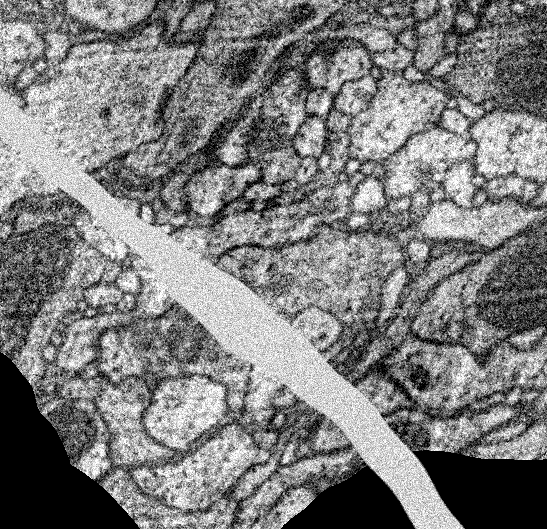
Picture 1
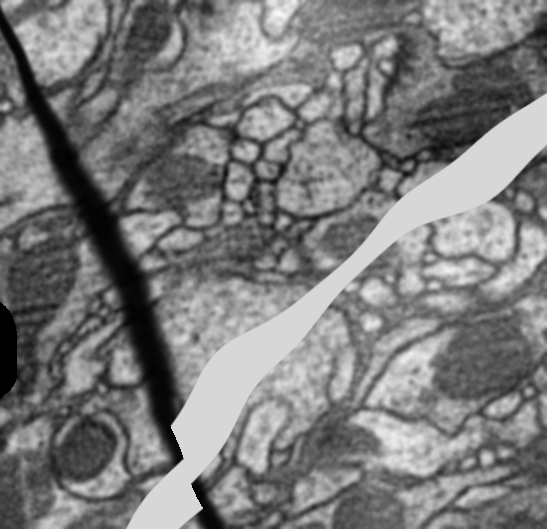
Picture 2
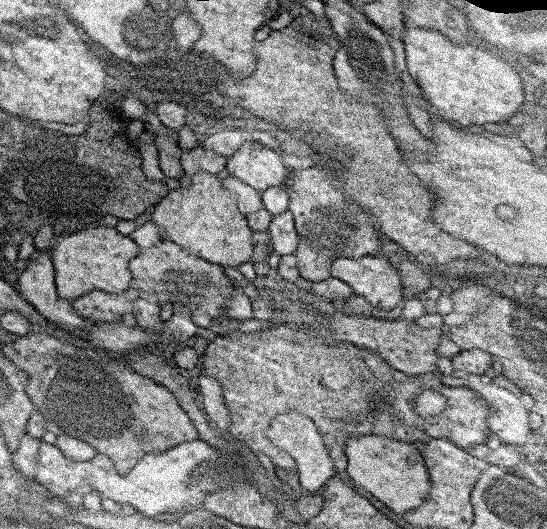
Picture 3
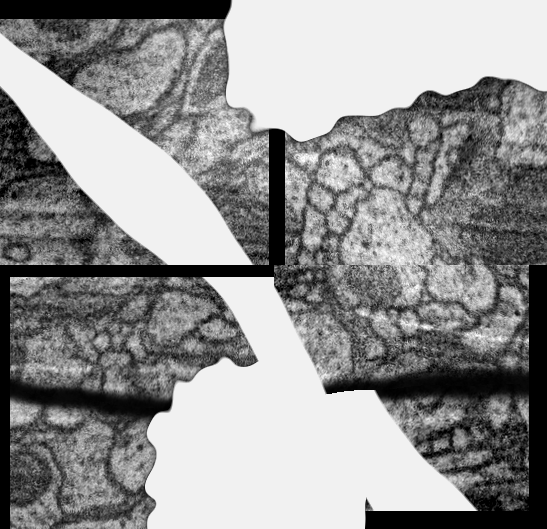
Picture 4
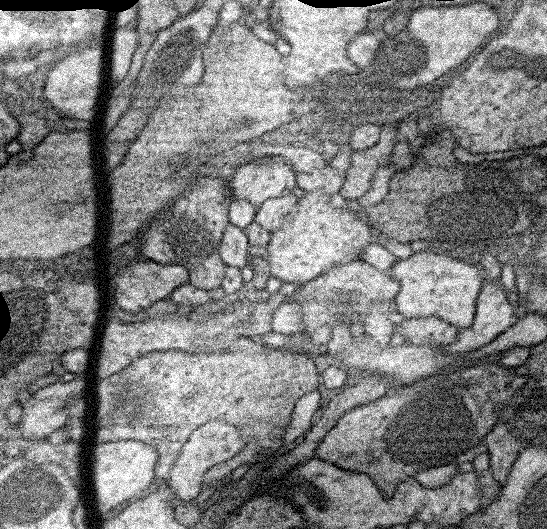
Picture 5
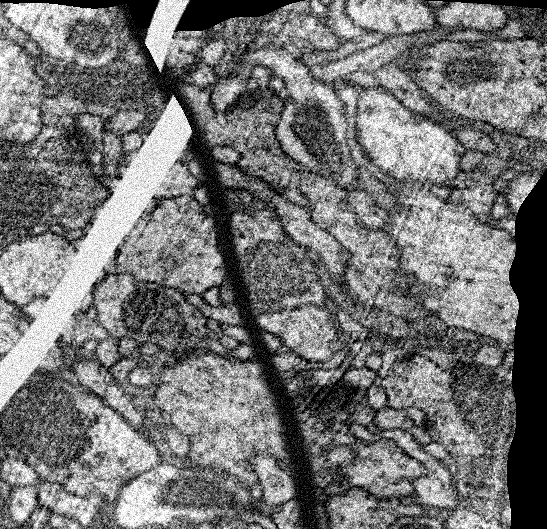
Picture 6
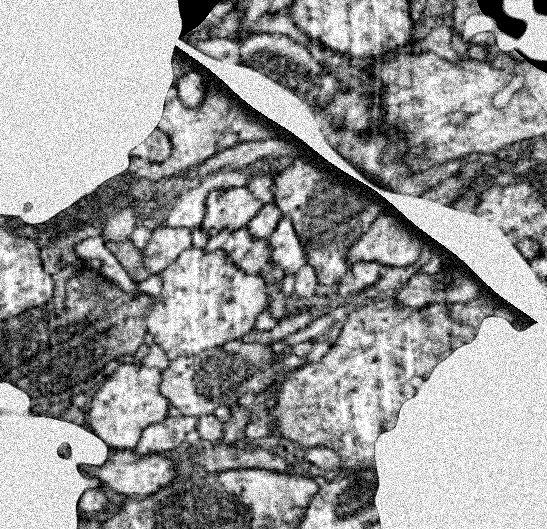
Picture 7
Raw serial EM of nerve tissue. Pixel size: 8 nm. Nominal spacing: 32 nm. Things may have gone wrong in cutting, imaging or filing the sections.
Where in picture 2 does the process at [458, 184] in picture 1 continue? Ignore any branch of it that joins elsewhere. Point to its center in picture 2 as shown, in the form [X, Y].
[412, 283]

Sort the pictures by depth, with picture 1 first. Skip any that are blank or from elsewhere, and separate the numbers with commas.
1, 5, 3, 2, 4, 7, 6

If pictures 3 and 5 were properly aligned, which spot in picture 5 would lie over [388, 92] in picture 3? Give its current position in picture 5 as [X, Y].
[143, 96]

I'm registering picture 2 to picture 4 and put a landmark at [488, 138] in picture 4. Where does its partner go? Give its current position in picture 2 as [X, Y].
[422, 45]

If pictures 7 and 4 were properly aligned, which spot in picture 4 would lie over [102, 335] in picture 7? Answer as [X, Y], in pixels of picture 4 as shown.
[474, 232]

